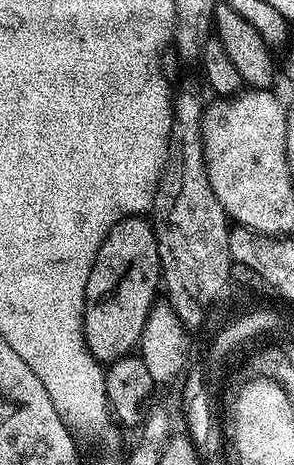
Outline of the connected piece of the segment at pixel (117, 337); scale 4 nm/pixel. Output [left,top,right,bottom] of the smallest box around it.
[85,215,162,366]

